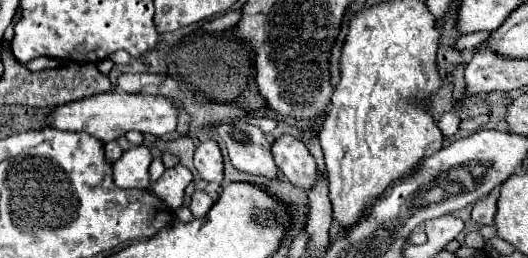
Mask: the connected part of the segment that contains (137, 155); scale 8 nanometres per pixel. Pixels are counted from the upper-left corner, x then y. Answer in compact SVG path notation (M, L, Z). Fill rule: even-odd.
M139 145L129 151L125 151L115 163L113 163L113 181L121 189L145 189L149 183L149 163L153 161L153 155L149 147Z

